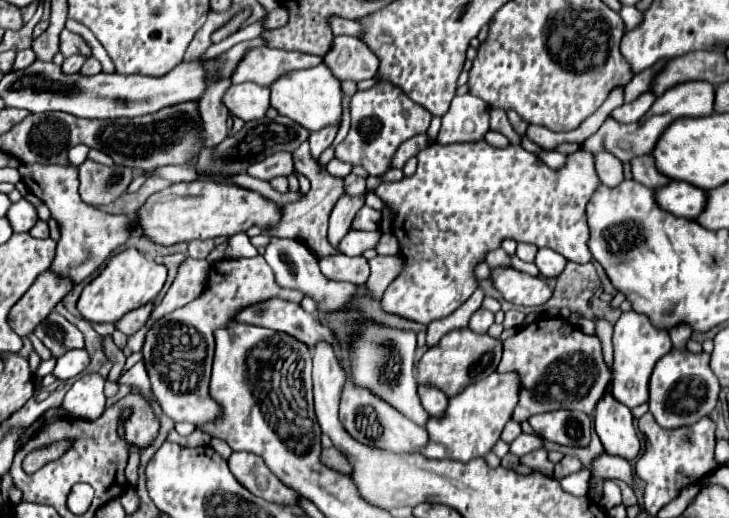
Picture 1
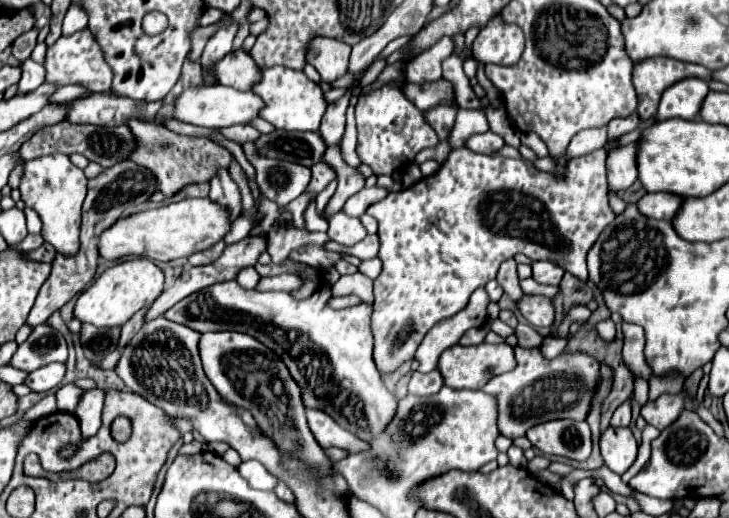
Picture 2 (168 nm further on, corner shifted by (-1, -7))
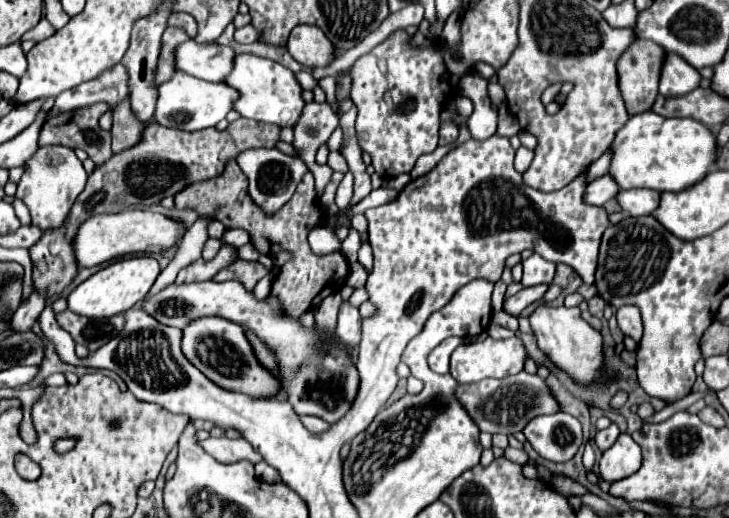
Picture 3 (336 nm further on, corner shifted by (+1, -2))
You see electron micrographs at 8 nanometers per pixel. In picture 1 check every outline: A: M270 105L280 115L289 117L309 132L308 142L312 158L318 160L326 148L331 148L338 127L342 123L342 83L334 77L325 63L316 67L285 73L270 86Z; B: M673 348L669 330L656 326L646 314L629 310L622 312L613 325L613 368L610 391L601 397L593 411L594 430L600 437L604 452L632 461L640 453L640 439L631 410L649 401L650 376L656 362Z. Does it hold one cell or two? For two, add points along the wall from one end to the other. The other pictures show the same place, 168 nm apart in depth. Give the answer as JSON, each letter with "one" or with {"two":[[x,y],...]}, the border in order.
{"A":{"two":[[337,129],[331,126],[309,133]]},"B":{"two":[[610,391],[615,398],[630,410]]}}

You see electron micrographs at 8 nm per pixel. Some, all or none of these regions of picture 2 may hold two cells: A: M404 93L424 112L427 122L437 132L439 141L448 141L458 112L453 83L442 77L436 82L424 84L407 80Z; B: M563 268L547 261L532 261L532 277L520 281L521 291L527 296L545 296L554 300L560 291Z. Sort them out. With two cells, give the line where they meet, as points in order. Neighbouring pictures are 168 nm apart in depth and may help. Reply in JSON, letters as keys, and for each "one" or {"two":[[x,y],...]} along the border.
{"A":{"two":[[457,107],[444,104],[424,112]]},"B":{"two":[[532,276],[539,283],[559,287]]}}

